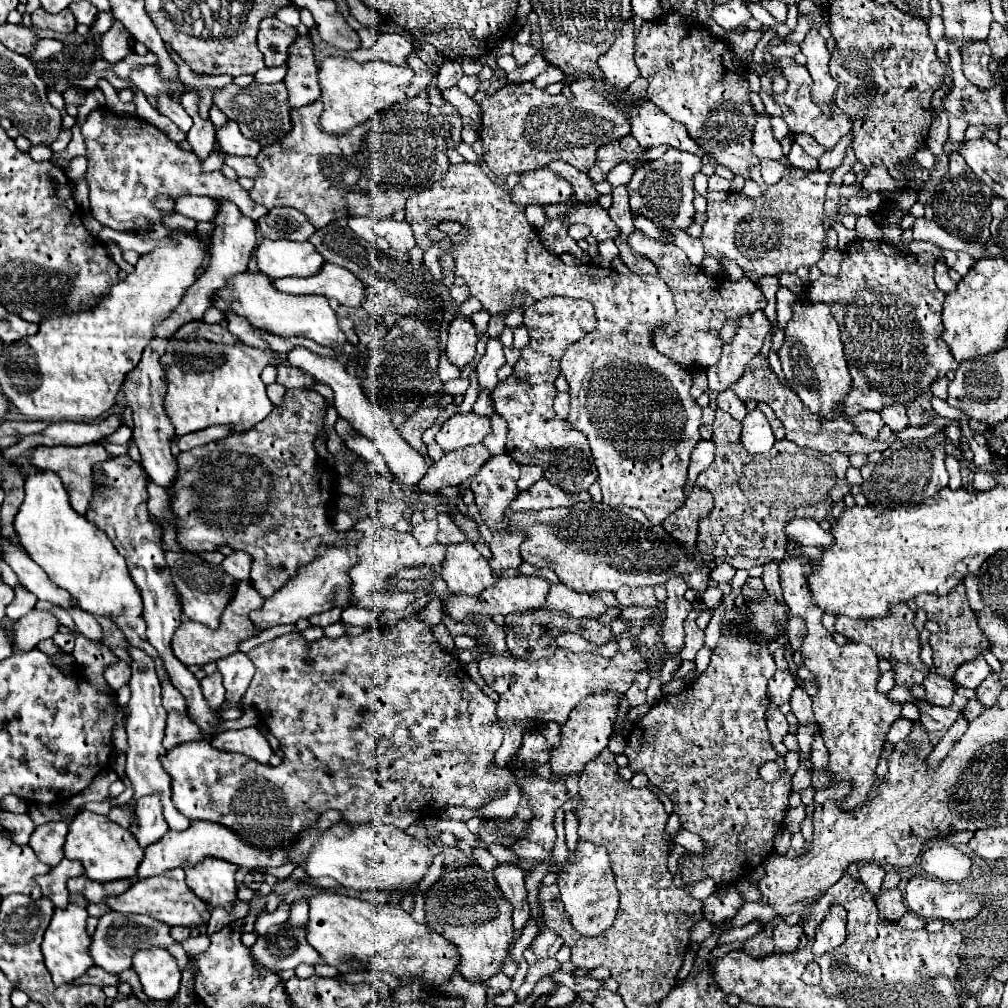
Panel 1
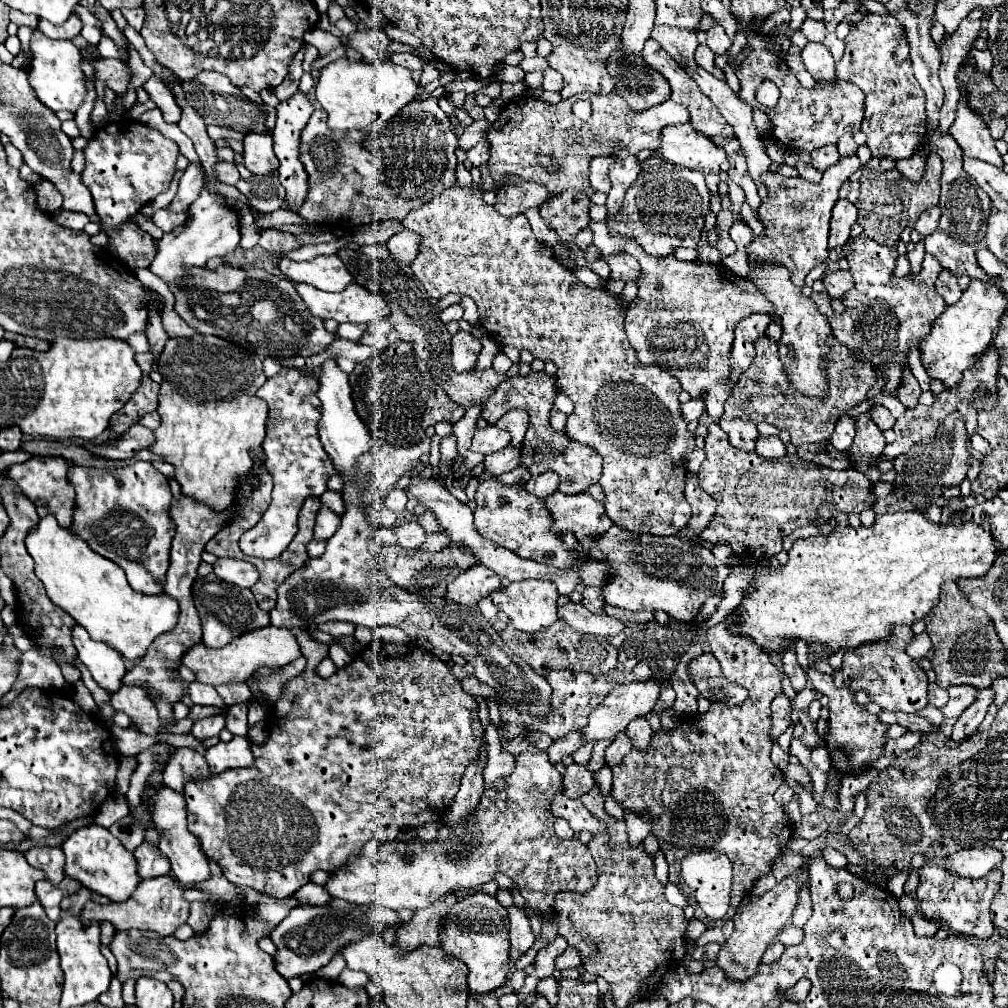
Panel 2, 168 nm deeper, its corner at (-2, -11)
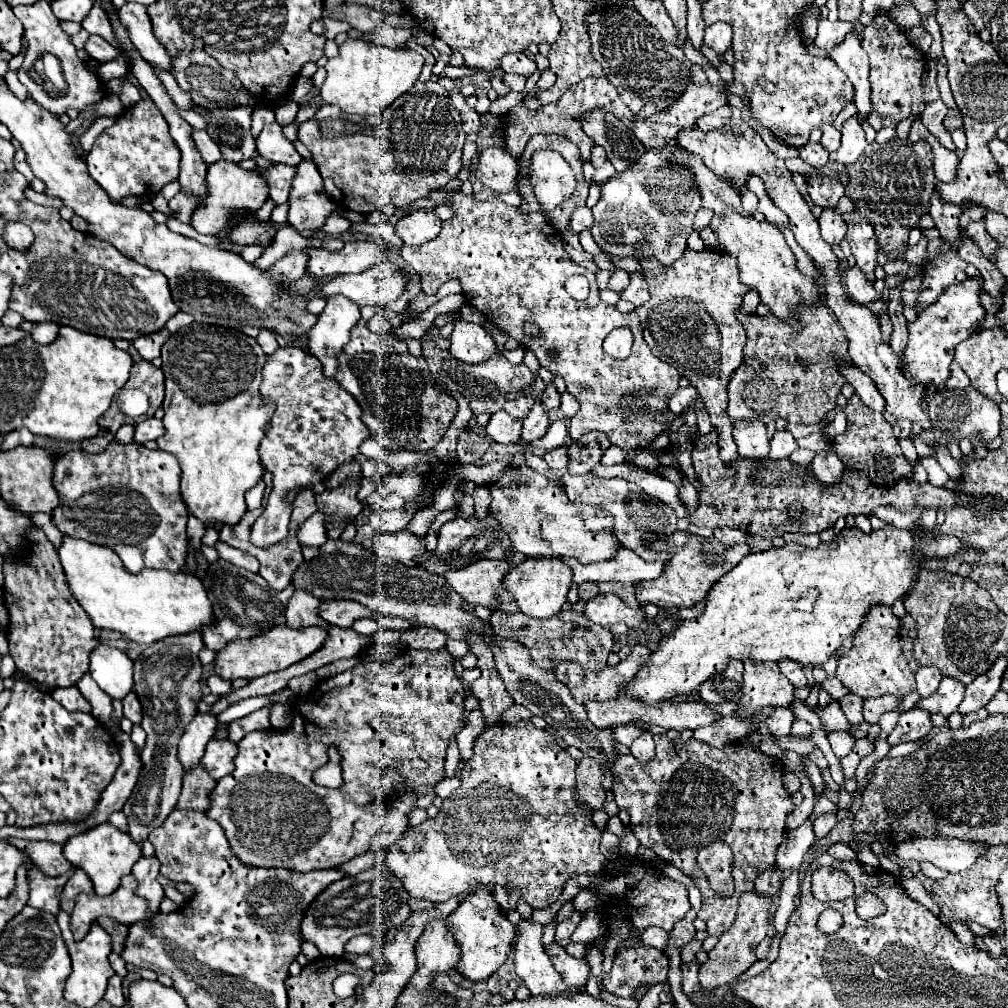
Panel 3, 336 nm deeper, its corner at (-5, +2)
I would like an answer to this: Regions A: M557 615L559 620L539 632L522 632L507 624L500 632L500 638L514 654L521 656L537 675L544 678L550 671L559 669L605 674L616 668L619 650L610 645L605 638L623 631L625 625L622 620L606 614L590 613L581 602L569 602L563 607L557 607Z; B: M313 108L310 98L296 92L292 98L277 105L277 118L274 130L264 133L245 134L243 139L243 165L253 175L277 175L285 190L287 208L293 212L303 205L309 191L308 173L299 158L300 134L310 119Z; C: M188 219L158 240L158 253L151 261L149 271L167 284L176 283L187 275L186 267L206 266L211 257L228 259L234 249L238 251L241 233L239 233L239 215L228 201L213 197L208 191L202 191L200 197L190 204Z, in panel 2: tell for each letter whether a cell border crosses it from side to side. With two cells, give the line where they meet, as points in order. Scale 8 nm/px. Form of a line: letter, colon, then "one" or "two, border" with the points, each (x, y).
A: two, border (559, 620), (562, 619), (569, 626), (583, 633), (604, 638)
B: two, border (271, 133), (272, 148), (278, 159), (277, 174)
C: one

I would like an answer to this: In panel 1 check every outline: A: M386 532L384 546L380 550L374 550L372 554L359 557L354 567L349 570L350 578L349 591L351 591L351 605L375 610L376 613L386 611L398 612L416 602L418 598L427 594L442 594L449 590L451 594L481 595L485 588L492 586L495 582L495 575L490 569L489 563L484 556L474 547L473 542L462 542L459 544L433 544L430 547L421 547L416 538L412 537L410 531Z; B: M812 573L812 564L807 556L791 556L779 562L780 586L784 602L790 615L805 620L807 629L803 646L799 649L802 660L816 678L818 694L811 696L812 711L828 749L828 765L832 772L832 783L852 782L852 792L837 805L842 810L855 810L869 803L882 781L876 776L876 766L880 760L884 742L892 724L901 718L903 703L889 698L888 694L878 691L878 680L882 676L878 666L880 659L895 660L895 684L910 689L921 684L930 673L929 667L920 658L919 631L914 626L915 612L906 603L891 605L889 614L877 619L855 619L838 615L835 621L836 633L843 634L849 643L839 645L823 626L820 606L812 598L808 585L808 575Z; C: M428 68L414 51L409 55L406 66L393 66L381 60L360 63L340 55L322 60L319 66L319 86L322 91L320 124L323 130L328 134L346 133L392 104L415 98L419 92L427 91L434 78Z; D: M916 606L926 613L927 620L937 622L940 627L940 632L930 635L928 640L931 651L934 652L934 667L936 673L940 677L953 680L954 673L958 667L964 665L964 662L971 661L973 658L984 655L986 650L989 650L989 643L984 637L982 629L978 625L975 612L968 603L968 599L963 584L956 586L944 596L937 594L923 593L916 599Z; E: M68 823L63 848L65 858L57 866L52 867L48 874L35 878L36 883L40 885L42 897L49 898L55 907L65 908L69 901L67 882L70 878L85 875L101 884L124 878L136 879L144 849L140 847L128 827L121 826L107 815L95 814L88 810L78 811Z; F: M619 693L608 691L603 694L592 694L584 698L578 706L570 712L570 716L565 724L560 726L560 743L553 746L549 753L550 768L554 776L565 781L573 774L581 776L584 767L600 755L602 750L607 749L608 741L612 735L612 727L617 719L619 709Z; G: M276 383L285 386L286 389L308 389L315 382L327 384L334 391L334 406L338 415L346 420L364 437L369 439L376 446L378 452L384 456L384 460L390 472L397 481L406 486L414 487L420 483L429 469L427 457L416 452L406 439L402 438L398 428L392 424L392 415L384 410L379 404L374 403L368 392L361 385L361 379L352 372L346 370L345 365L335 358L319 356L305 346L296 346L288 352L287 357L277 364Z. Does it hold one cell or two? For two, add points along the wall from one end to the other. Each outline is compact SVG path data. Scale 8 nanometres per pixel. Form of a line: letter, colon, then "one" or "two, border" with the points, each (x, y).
A: two, border (447, 545), (440, 575), (448, 589)
B: two, border (849, 642), (862, 642), (866, 644), (879, 659)
C: two, border (408, 64), (414, 74), (407, 86), (406, 94), (408, 97)
D: one
E: two, border (65, 857), (78, 860), (83, 866), (85, 874)
F: one
G: two, border (280, 364), (302, 369), (316, 381)

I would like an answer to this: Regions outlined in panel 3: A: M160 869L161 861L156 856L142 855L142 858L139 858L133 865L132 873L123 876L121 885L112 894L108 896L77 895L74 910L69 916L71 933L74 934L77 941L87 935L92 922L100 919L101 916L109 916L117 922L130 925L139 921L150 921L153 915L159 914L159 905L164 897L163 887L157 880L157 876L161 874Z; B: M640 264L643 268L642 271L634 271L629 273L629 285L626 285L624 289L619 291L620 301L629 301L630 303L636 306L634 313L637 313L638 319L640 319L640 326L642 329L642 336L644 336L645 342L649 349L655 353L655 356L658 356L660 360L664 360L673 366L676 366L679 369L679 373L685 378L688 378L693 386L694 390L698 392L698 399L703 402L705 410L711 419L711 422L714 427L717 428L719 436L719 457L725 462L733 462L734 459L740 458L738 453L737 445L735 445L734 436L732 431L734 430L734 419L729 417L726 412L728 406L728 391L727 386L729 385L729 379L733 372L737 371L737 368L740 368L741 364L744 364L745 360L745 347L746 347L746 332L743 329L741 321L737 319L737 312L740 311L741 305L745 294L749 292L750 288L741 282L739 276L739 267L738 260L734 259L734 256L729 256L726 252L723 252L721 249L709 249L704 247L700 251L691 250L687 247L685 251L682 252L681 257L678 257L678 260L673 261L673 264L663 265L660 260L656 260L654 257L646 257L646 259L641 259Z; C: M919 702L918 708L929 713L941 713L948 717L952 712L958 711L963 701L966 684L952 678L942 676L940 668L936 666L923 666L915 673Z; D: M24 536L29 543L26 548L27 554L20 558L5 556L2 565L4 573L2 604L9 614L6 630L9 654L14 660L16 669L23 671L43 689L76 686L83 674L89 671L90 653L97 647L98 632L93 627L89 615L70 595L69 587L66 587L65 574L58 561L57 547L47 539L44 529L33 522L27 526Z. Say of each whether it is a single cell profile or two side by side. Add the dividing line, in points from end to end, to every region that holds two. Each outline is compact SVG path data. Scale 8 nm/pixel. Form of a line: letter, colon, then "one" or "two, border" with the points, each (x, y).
A: two, border (132, 873), (137, 881), (137, 892), (148, 903), (148, 912), (144, 917), (145, 920)
B: two, border (642, 271), (649, 296), (646, 301), (636, 307)
C: two, border (944, 676), (940, 680), (939, 687), (932, 694), (920, 698)
D: one

